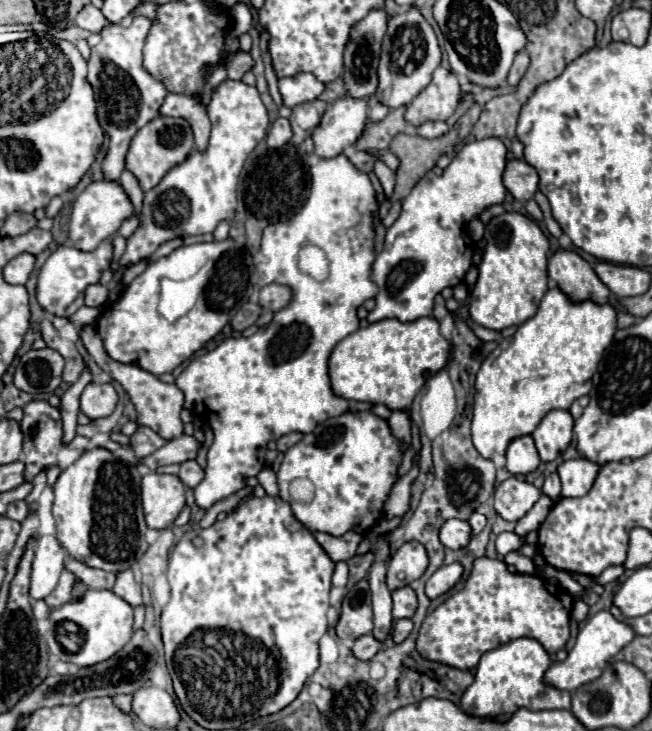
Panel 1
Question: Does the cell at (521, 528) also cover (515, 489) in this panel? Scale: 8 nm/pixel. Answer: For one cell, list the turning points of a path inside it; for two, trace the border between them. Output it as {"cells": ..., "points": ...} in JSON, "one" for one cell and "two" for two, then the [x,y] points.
{"cells":"two","points":[[515,523],[518,522],[518,520],[524,519],[524,516],[528,515],[528,512],[534,507],[534,504],[538,502],[540,496],[543,493]]}

